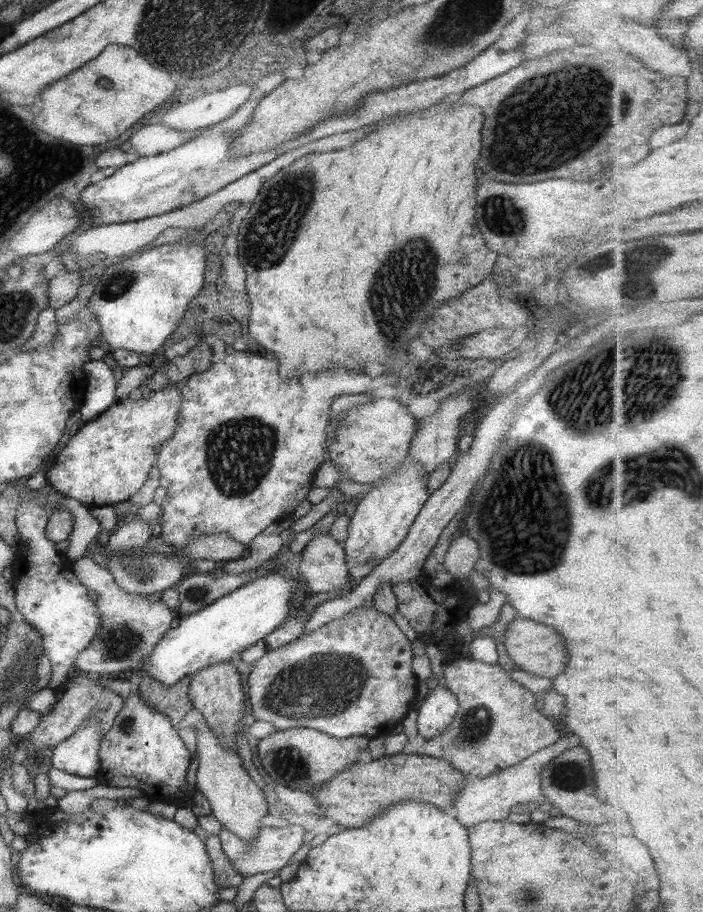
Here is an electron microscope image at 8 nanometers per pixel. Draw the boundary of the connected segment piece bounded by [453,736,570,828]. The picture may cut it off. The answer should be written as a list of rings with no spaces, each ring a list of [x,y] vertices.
[[[559,736],[553,744],[540,748],[537,752],[527,756],[527,759],[521,760],[521,762],[513,766],[497,770],[485,778],[469,777],[456,794],[453,802],[453,808],[456,812],[454,818],[467,828],[486,820],[500,821],[507,818],[509,808],[514,804],[522,805],[526,802],[542,801],[541,771],[556,756],[563,754],[567,748],[570,748],[569,744],[567,744],[567,738]]]

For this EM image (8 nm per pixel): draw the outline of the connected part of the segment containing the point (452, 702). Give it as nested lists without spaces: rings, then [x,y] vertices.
[[[443,684],[432,685],[432,693],[423,701],[417,711],[416,728],[419,736],[429,740],[441,734],[454,720],[457,699]]]

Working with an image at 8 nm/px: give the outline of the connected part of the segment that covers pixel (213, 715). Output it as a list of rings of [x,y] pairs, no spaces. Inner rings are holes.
[[[227,661],[208,664],[207,668],[198,670],[190,678],[188,697],[192,708],[202,714],[202,718],[219,744],[237,750],[235,730],[237,730],[237,725],[240,724],[243,710],[245,710],[245,702],[243,701],[245,696],[241,691],[241,680],[239,680],[239,673],[236,671],[236,664]]]

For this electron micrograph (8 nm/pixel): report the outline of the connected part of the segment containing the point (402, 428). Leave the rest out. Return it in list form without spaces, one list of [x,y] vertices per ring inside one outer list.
[[[370,397],[370,400],[367,402],[364,402],[363,404],[356,404],[355,408],[352,408],[351,410],[348,410],[342,418],[330,418],[331,423],[337,423],[338,426],[336,426],[336,436],[330,440],[330,444],[328,444],[328,450],[325,457],[325,460],[331,461],[337,470],[349,480],[349,482],[357,483],[357,484],[367,484],[370,485],[371,483],[376,483],[377,479],[385,473],[385,470],[383,470],[383,466],[396,466],[396,464],[400,464],[400,462],[403,462],[406,459],[406,456],[408,455],[408,448],[410,445],[410,440],[415,436],[416,431],[418,430],[418,421],[410,413],[407,413],[407,410],[401,405],[397,399],[390,399],[390,398],[377,398],[377,400]]]

